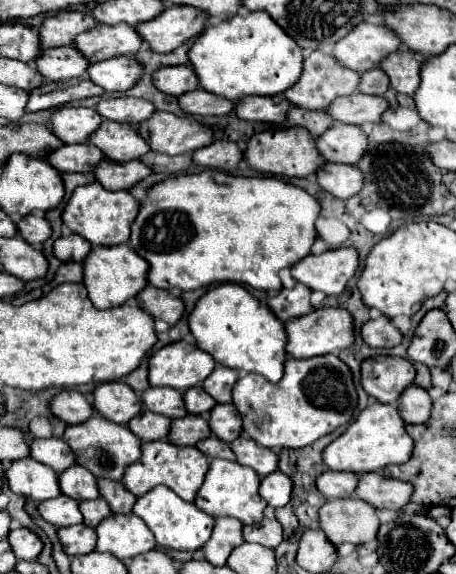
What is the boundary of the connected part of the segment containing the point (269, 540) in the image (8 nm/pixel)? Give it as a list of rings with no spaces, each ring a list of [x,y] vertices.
[[[262,519],[258,525],[246,525],[244,527],[244,539],[248,543],[258,543],[270,549],[276,549],[282,543],[282,527],[276,523],[276,519]]]

